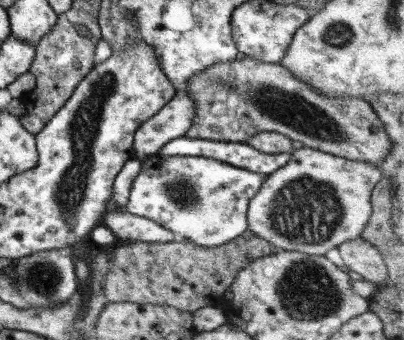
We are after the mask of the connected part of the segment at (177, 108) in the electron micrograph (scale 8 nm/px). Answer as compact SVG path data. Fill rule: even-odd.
M177 91L154 116L135 130L133 156L140 160L158 154L171 140L184 137L193 125L195 100L186 91Z

